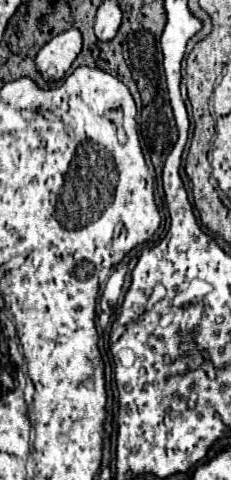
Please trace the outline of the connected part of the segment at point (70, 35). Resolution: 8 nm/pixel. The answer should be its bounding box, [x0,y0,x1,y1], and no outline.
[37,27,81,81]

